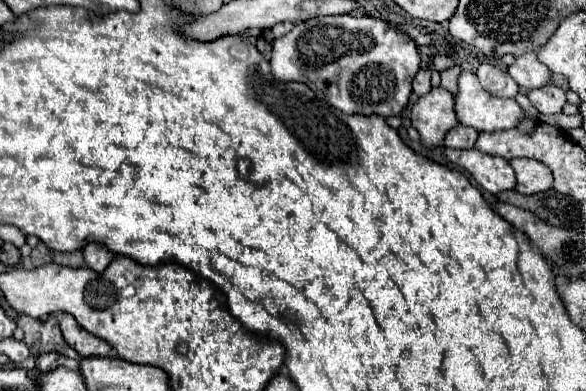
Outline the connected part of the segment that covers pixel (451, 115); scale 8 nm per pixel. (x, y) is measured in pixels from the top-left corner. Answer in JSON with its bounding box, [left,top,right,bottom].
[412,88,458,148]

